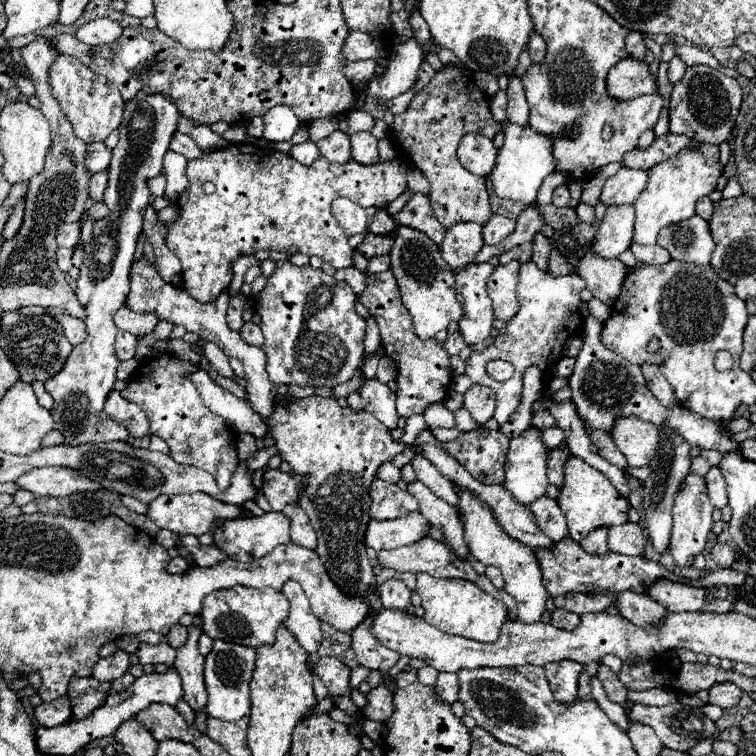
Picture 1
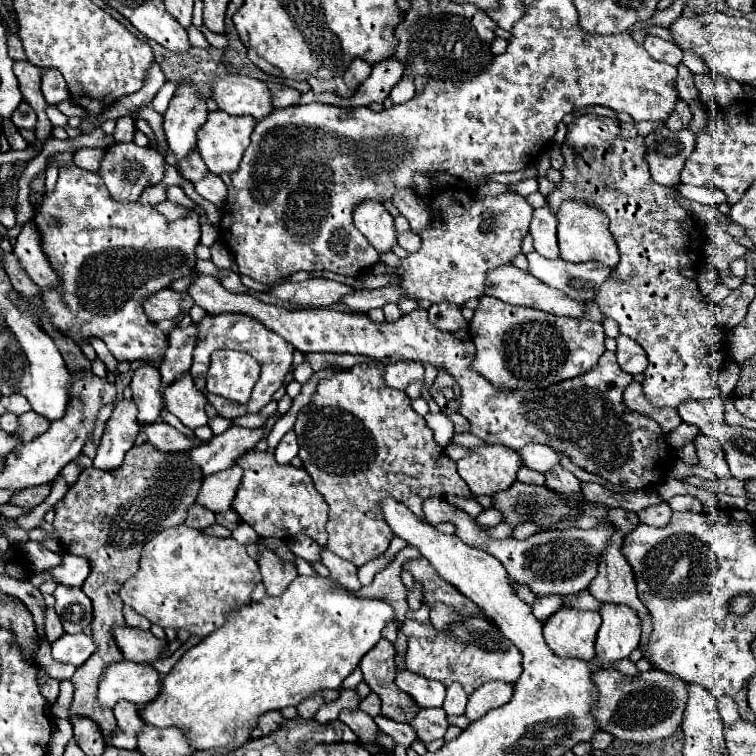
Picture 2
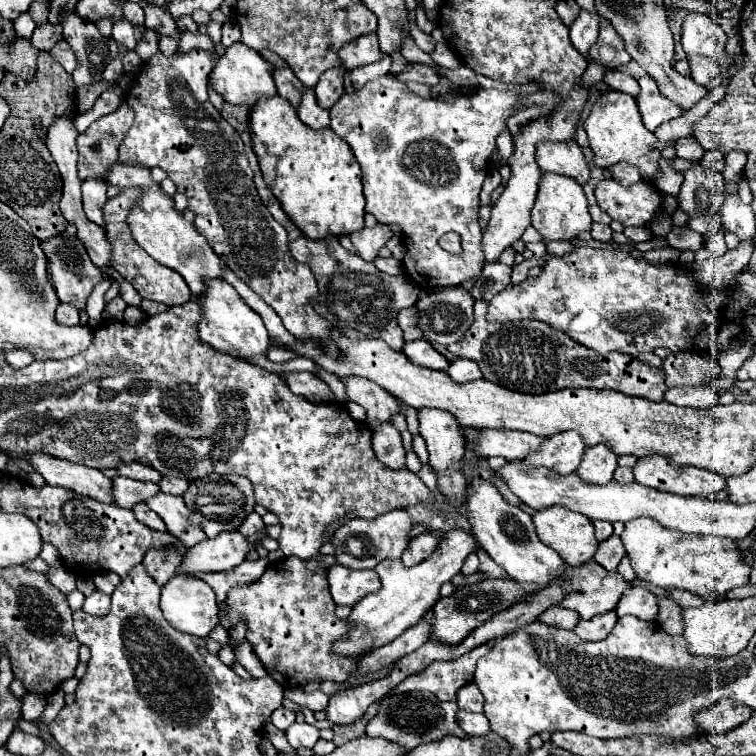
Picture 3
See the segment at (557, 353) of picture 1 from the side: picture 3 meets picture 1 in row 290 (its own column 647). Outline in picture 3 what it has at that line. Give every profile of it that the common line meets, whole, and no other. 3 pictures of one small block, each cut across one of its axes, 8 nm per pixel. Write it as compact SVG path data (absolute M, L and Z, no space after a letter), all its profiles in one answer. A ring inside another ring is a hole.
M634 518L626 522L620 538L636 576L654 586L680 588L698 596L724 596L728 590L748 584L750 564L742 558L732 538L690 536L664 528L652 518Z

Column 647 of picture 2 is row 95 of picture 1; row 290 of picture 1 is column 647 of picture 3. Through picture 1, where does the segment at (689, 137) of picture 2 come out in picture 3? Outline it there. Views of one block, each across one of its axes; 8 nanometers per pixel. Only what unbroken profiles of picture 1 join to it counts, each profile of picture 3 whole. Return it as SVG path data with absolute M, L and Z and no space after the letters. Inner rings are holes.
M650 76L638 78L638 84L640 84L640 94L636 96L636 102L642 114L642 122L650 132L654 132L662 122L682 116L682 110L658 92L658 86Z

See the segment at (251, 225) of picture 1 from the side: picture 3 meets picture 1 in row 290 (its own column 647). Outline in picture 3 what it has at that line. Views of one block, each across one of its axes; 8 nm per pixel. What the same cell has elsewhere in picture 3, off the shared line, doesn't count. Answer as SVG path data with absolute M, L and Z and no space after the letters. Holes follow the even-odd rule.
M602 180L594 194L598 206L624 226L646 226L662 210L660 192L646 182L622 186L616 180Z

